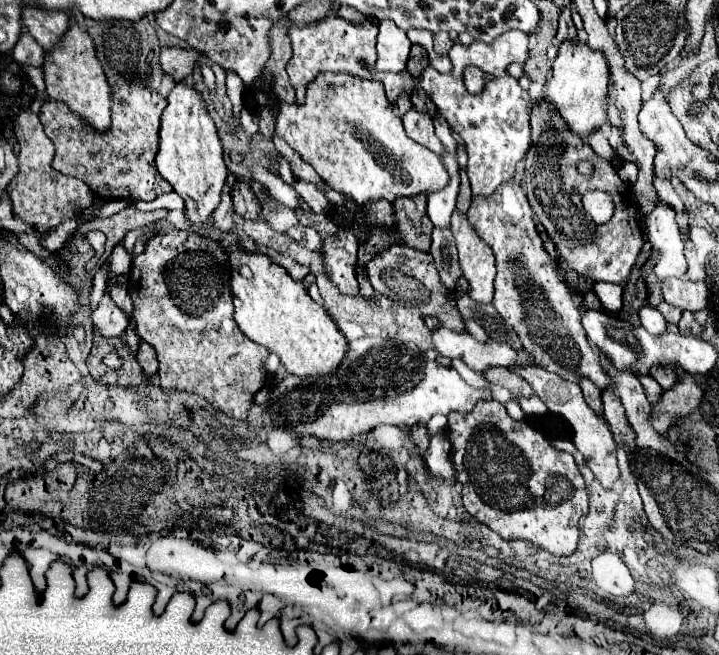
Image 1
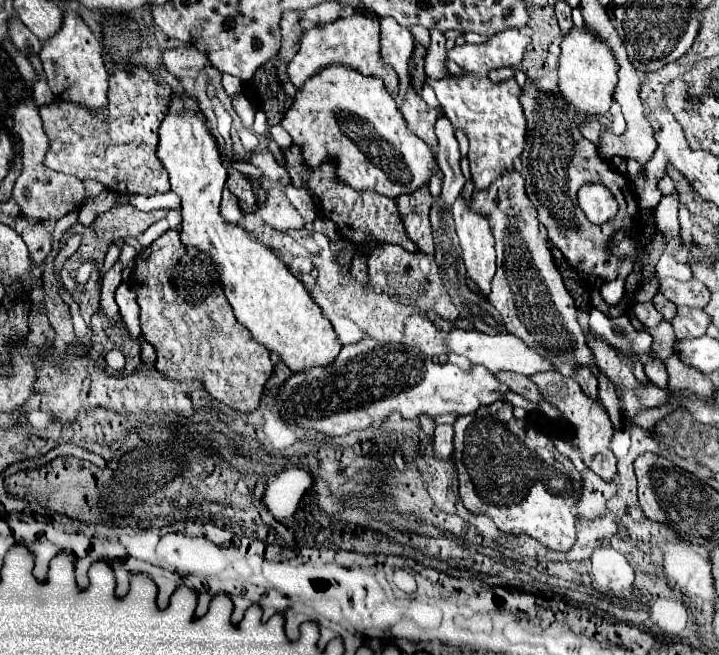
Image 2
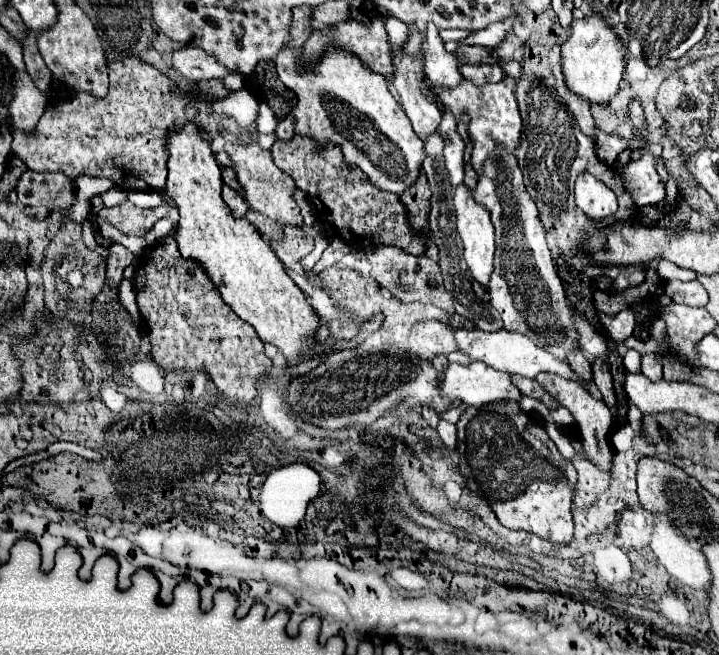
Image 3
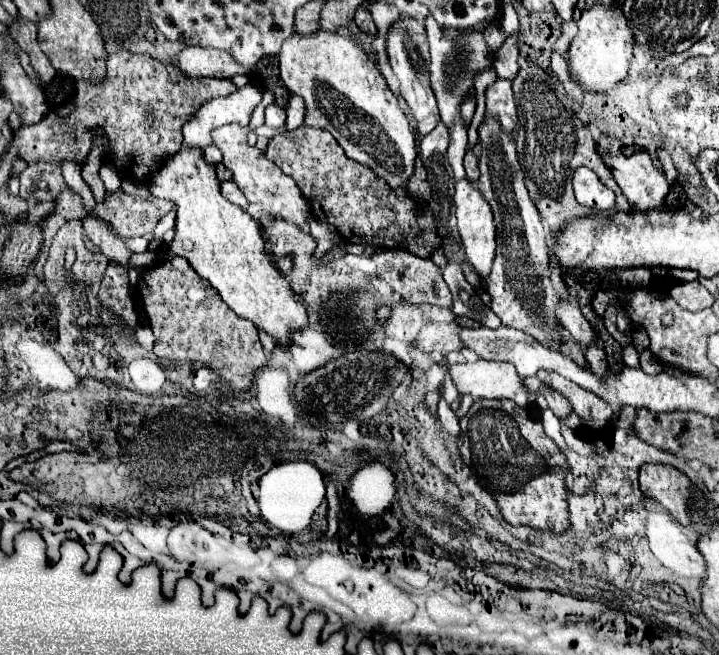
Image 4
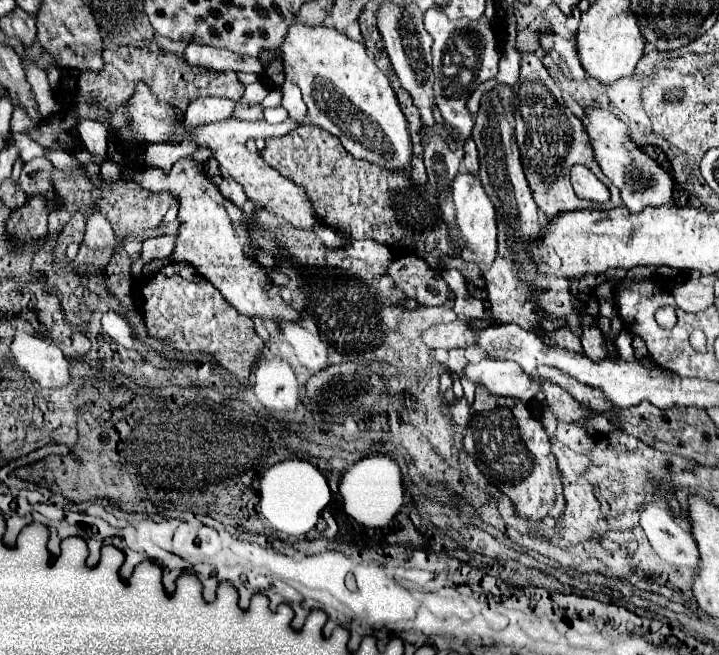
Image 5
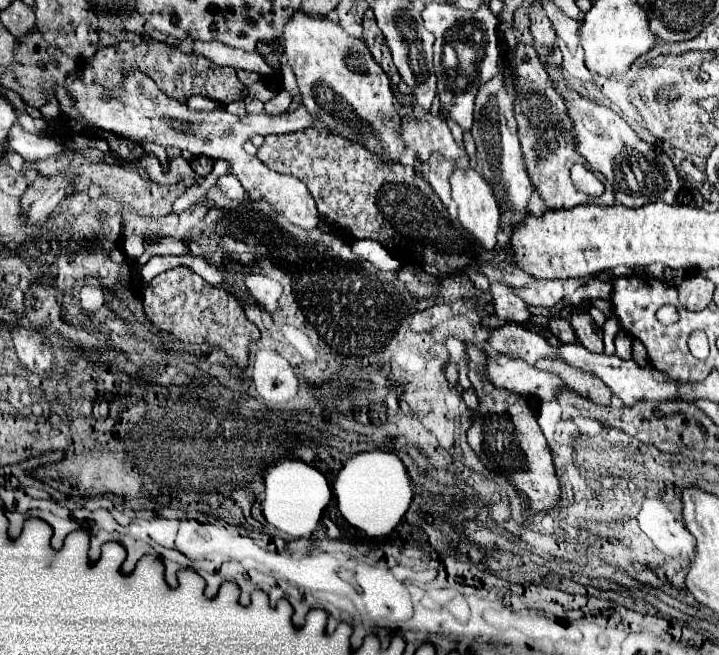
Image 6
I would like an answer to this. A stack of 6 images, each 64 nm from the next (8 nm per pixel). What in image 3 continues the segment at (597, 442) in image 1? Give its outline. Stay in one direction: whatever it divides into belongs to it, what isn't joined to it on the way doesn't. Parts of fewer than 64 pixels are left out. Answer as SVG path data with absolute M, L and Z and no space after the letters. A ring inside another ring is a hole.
M540 374L540 376L536 376L536 380L560 406L568 408L570 414L574 416L574 422L580 430L580 438L584 438L582 446L584 446L586 460L590 460L598 470L610 472L612 470L612 452L610 452L610 446L608 446L608 434L612 430L610 408L602 400L594 398L582 384L578 384L574 380L566 380L566 378L556 376L556 374Z

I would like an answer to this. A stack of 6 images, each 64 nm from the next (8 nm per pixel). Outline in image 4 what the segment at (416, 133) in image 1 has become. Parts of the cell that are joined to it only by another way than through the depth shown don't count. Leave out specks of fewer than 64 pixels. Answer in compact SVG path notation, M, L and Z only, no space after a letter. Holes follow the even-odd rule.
M402 18L402 20L394 22L388 32L386 52L388 52L392 70L394 70L396 78L400 80L400 96L406 100L410 114L414 118L414 128L418 132L418 138L422 140L440 122L438 104L436 104L434 92L430 88L430 76L428 76L428 40L426 40L424 24L418 20L412 20L412 18Z

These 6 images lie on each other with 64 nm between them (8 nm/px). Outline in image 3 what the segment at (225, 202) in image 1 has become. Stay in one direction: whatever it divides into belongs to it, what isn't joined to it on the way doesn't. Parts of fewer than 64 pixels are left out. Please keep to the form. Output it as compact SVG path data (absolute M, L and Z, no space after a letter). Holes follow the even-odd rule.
M224 184L222 188L222 198L224 202L226 202L226 206L230 208L232 216L236 216L236 218L242 218L242 216L248 212L248 204L246 204L244 196L242 196L240 192L232 190L232 188L227 184Z

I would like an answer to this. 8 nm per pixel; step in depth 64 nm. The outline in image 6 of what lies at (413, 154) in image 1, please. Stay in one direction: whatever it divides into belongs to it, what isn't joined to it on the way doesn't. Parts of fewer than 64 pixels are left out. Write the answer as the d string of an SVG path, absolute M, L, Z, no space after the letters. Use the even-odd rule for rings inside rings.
M296 12L284 26L284 54L298 80L302 104L320 126L362 144L380 156L382 162L400 162L406 146L402 140L402 120L394 106L390 78L376 64L364 40L346 34L328 18Z

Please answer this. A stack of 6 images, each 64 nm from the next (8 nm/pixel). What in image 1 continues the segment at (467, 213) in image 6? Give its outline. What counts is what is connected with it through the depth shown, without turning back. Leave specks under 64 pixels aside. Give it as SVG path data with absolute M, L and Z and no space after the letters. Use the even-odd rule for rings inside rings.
M454 212L450 228L458 248L462 276L470 284L468 296L478 304L492 304L494 298L492 282L496 276L492 250L472 232L464 214Z

